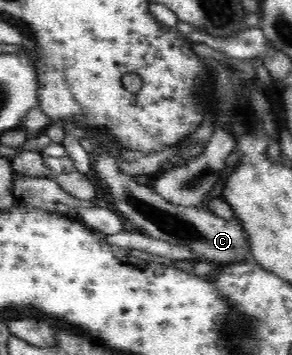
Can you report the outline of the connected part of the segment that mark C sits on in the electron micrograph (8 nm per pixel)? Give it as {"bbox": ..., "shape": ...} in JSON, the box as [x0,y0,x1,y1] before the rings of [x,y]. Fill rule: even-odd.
{"bbox":[94,153,256,264],"shape":[[[100,153],[96,155],[94,164],[94,172],[98,178],[104,180],[106,186],[110,188],[110,194],[114,199],[112,207],[130,227],[160,240],[188,245],[194,251],[194,258],[198,261],[206,260],[214,264],[217,262],[256,263],[255,257],[251,254],[250,260],[246,260],[250,244],[246,242],[247,236],[238,222],[226,221],[214,216],[202,206],[170,204],[170,201],[166,201],[164,197],[156,194],[156,190],[152,189],[152,181],[142,184],[142,182],[138,182],[136,177],[122,173],[120,160],[112,154]]]}

